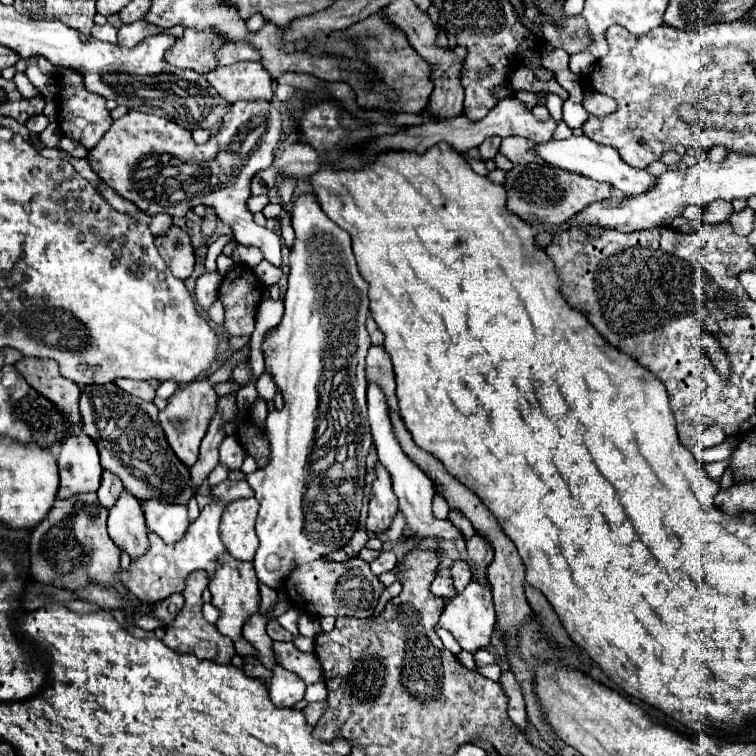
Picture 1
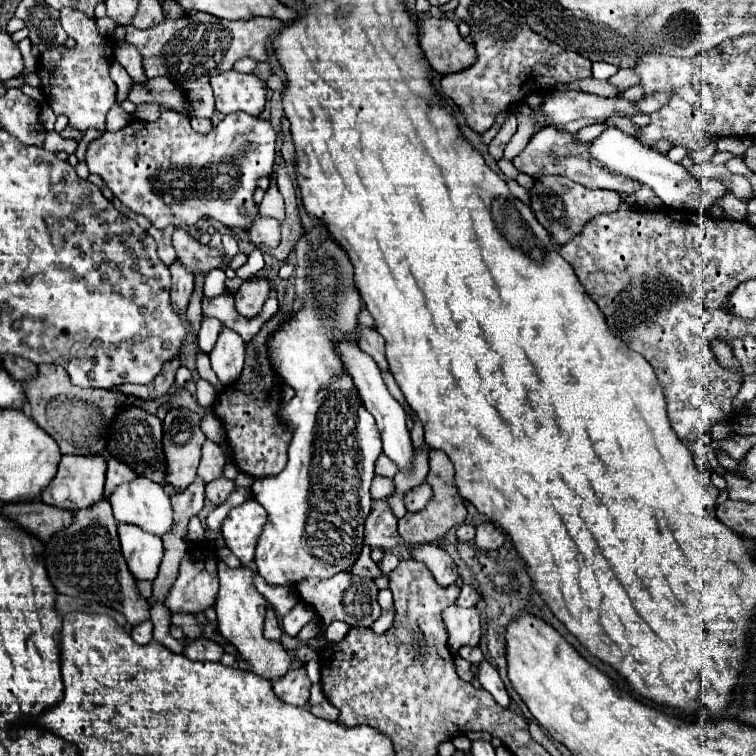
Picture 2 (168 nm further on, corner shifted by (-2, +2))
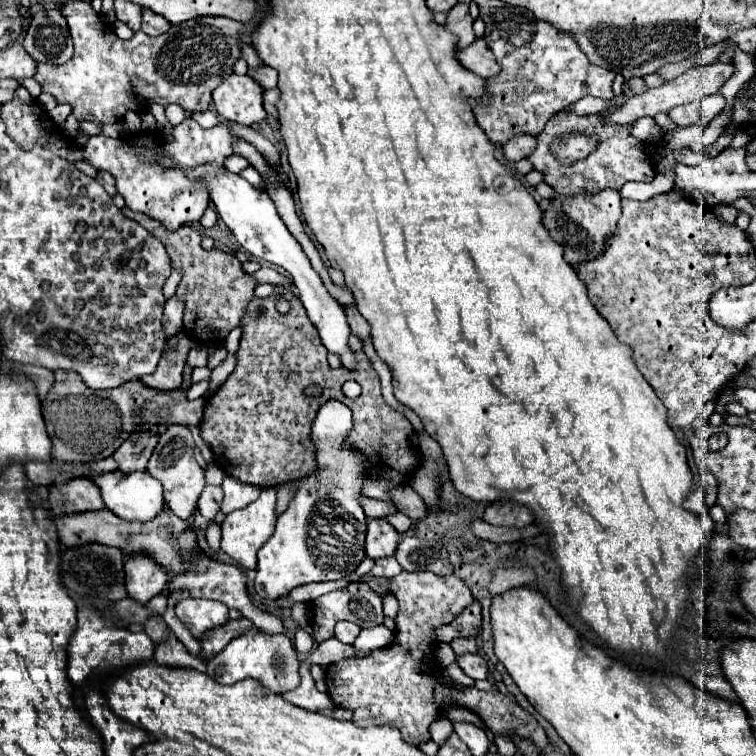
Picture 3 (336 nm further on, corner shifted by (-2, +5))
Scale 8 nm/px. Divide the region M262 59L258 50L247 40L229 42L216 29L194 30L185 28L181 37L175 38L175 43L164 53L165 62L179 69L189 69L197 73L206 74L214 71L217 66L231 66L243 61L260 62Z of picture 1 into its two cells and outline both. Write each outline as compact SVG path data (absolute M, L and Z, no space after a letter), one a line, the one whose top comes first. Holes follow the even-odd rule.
M185 28L181 37L164 53L165 62L179 69L206 74L218 66L216 54L230 42L216 29L194 30Z
M240 40L237 42L230 42L221 47L216 54L218 66L231 66L234 63L243 61L260 62L262 57L254 45L247 42L247 40Z

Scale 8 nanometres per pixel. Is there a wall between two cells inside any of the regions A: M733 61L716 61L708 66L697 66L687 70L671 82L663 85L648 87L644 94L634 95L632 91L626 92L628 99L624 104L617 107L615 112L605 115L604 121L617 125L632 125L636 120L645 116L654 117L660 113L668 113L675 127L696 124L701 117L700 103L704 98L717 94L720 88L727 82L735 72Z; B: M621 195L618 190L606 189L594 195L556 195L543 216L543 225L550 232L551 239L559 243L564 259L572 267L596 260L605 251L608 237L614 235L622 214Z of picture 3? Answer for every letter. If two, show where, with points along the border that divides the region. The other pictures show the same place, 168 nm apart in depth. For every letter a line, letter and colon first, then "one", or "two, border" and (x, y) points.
A: two, border (698, 104), (694, 102), (685, 103), (675, 106), (667, 112)
B: one

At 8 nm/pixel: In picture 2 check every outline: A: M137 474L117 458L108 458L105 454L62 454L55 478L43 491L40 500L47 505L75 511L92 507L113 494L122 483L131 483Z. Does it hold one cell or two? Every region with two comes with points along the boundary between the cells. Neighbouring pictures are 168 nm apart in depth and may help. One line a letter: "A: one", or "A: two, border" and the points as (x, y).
A: two, border (107, 457), (105, 459), (105, 480), (103, 483), (104, 497)

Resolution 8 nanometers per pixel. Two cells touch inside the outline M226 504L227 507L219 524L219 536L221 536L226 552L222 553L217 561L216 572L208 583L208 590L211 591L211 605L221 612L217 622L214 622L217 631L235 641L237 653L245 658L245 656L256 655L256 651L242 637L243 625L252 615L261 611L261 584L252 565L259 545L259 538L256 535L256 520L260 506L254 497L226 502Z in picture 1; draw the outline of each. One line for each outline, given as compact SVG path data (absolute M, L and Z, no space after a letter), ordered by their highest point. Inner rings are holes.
M250 497L226 504L227 507L219 524L219 536L223 546L235 559L252 562L259 545L256 520L260 506L257 499Z
M224 552L216 564L216 572L213 579L208 583L208 590L211 591L211 605L219 609L221 616L214 622L217 631L235 641L237 653L245 656L254 656L256 651L242 637L243 625L255 613L260 612L260 590L261 584L258 581L252 562L244 562Z

